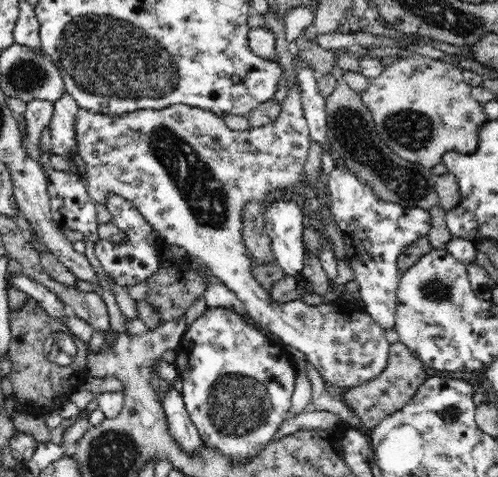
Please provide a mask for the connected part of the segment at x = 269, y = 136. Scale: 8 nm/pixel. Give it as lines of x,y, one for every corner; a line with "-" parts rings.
300,83
295,85
285,100
281,103
281,112
278,117
271,123
264,127
250,128
244,131
232,131
223,120
223,116
216,115
211,111
200,109
199,107
190,107
185,103
172,103
164,109
140,109
140,111
132,111
132,113
124,113
124,115
104,115
103,113
94,113
87,109
78,107
76,113
76,144
78,144
78,154
82,157
87,167
87,184
86,191
90,194
90,198
95,203
105,203
110,194
118,194
124,199
132,202
136,209
144,216
144,219
153,227
154,231
165,244
178,245
184,247
190,257
199,259
200,262
209,269
209,273
218,281
225,285
227,289
234,292
236,297
244,303
244,308
248,312
248,316
262,328
274,334
278,339
282,339
284,345
292,346
294,349
304,353
307,361
318,370
318,373
323,377
323,380
338,387
352,388
366,381
376,379
384,369
388,366
390,343
386,339
386,331
382,328
370,315
368,315
362,306
358,306
354,302
343,301
329,304
321,304
318,306
308,306
301,300
290,301
287,303
278,303
273,301
268,291
265,291
260,283
256,280
256,276
252,274
252,261
250,261
246,246
242,241
242,209
248,201
258,201
261,203
269,202
272,198
280,196
272,196
272,193
282,193
286,189
298,185
305,179
304,163
308,157
308,147
310,147
311,137
309,136
308,122
304,115
304,108
302,107

